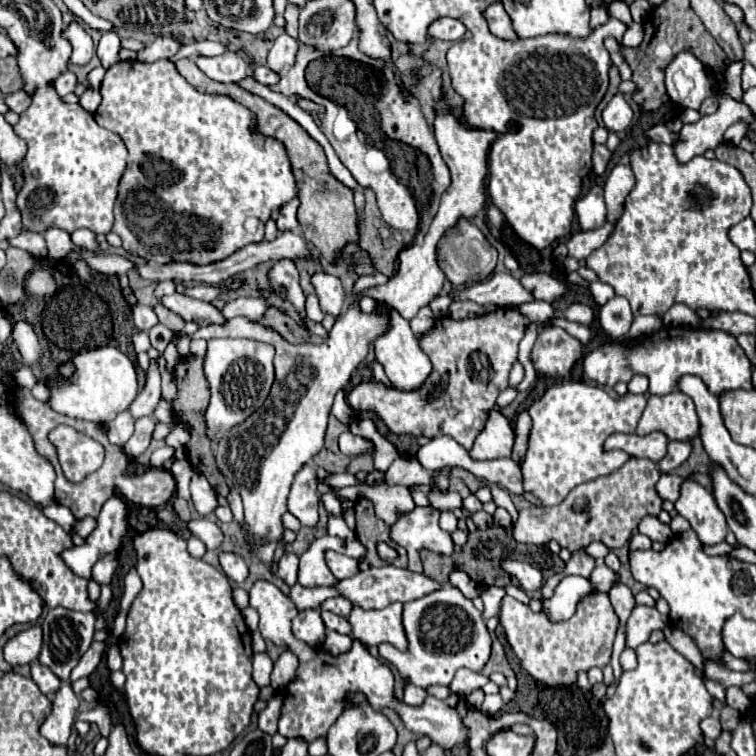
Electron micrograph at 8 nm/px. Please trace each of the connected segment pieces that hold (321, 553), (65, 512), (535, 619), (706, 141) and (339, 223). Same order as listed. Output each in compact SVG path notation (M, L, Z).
M320 537L316 539L310 549L300 557L300 573L298 573L298 583L302 587L328 587L336 585L336 577L326 565L326 551L338 551L342 555L354 557L354 559L364 559L366 549L360 545L360 541L344 541L338 537Z
M54 503L54 505L44 507L44 515L46 515L48 519L56 521L66 533L72 533L72 527L74 527L74 521L76 521L76 519L74 519L74 515L72 515L72 511L70 511L68 507Z
M590 593L580 599L576 613L566 621L550 621L544 611L534 613L528 605L506 595L500 605L500 625L504 627L506 639L520 659L522 667L542 685L558 687L572 685L578 671L592 667L606 667L612 655L612 643L618 631L618 615L608 599L608 593Z
M720 92L717 99L720 107L716 113L702 115L698 123L682 127L680 143L674 145L674 153L682 163L690 161L696 155L704 155L706 149L716 149L724 141L724 133L732 123L740 119L752 121L754 113L748 105L734 101L732 97L724 95L724 92Z
M180 59L176 61L178 73L198 91L204 93L222 93L232 97L234 101L242 103L244 107L248 107L252 113L256 113L258 117L258 131L270 137L276 137L278 141L282 141L286 145L286 151L290 155L290 163L294 169L294 177L296 177L296 185L298 185L298 197L300 197L300 209L298 209L298 221L304 229L304 239L314 245L320 255L330 263L330 265L338 265L342 261L342 249L344 245L348 245L348 241L360 241L360 233L358 233L358 213L356 213L356 205L354 205L354 193L350 187L346 187L344 183L340 183L328 169L328 161L324 155L324 149L292 119L288 117L284 111L280 111L278 107L270 105L268 101L264 101L258 95L248 93L246 89L242 89L236 83L218 83L212 81L210 77L206 77L198 65L190 59Z

